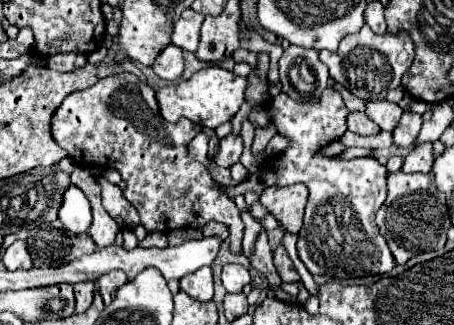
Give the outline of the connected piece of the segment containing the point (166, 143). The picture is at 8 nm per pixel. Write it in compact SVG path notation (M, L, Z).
M119 73L111 75L105 79L99 79L95 87L75 91L71 93L59 109L55 109L55 117L51 117L51 137L55 137L55 143L67 151L67 155L77 161L77 165L85 167L115 167L125 181L123 197L137 209L141 217L141 225L145 227L147 233L153 231L164 231L166 229L181 229L181 227L205 227L211 221L223 223L229 227L229 251L231 253L241 253L241 239L243 239L243 221L239 217L239 211L229 199L223 189L213 181L211 173L207 171L205 165L199 161L189 159L187 155L187 145L191 139L201 131L201 125L195 125L191 121L181 119L179 123L169 123L163 121L157 109L157 99L155 91L147 85L141 83L135 75L131 73Z

